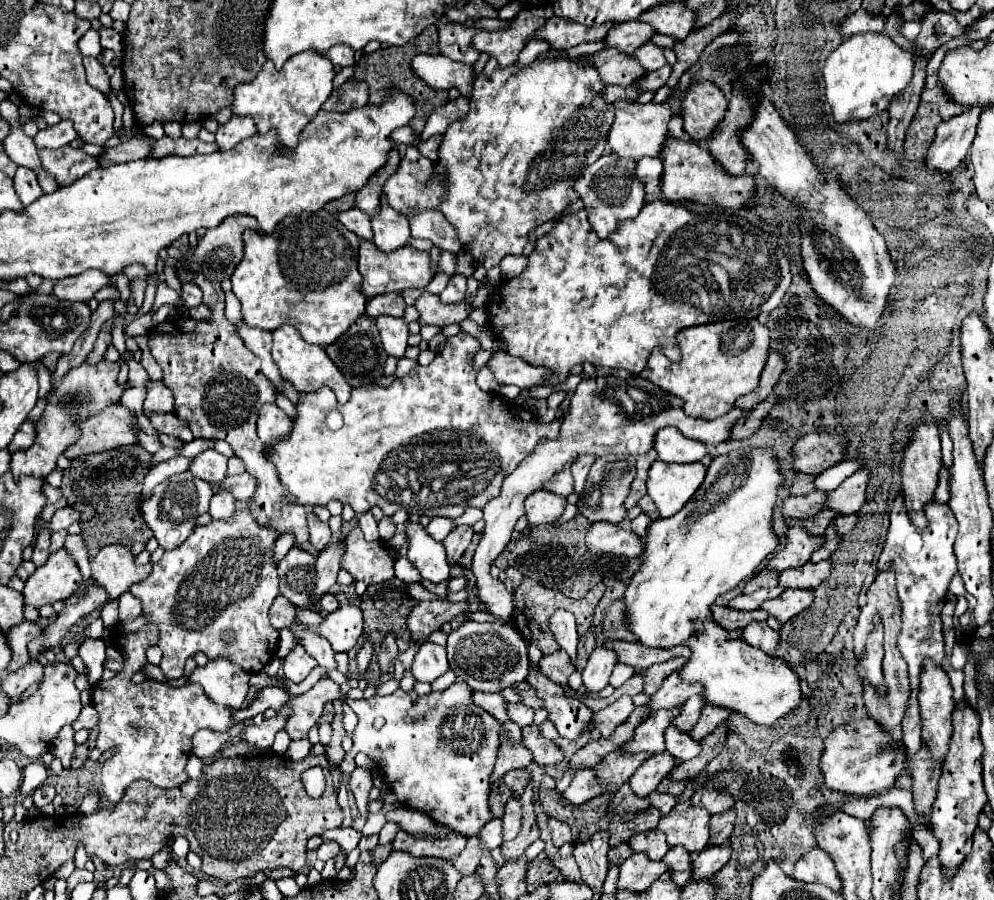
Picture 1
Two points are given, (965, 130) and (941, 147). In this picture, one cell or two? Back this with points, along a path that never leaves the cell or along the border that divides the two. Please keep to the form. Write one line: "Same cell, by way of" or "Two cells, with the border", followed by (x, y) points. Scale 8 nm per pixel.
Same cell, by way of (954, 138)

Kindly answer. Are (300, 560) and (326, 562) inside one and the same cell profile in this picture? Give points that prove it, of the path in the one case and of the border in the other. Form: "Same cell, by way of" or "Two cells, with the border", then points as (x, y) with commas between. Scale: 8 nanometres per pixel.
Two cells, with the border (315, 603), (313, 601), (313, 595), (315, 594), (315, 581), (317, 579), (317, 570), (315, 569), (316, 558)

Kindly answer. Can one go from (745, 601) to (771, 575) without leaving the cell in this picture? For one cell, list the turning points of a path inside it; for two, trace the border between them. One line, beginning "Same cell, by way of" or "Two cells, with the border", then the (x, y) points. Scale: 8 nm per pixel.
Two cells, with the border (742, 593), (751, 594), (752, 592), (755, 592), (756, 590), (762, 588), (775, 588), (779, 585)

